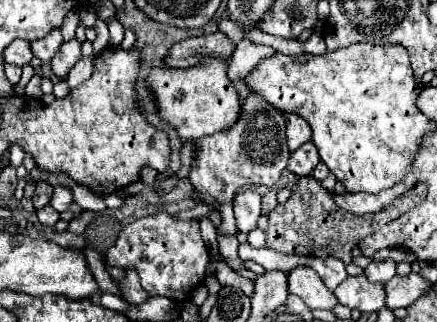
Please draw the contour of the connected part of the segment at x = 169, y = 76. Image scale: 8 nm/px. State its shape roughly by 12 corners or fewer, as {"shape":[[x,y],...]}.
{"shape":[[225,59],[153,69],[159,115],[181,141],[233,127]]}

